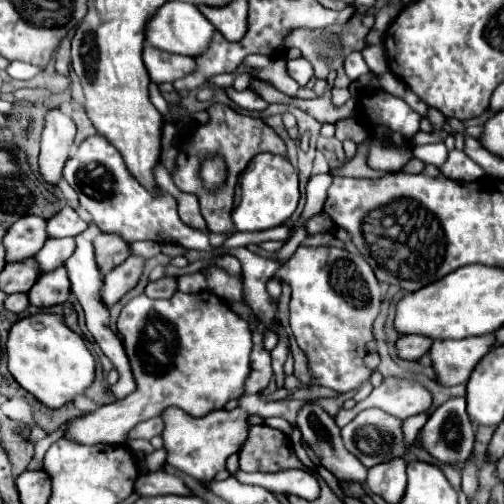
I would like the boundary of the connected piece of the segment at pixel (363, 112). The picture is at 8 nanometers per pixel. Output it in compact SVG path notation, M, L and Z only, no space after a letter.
M380 90L373 96L362 96L359 105L359 120L371 128L371 148L369 148L369 158L367 164L373 170L383 170L383 172L397 172L401 170L411 158L411 148L413 148L413 136L419 132L419 120L421 116L413 112L404 100L397 98L384 90Z

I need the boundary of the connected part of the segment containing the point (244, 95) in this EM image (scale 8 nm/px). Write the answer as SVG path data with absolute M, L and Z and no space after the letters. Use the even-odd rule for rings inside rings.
M227 88L227 94L229 94L229 98L235 102L235 104L239 104L241 108L245 108L245 110L257 110L257 112L261 112L261 110L265 110L269 104L259 96L259 94L255 94L253 90L243 90L243 92L237 92L237 90L233 90L233 88Z

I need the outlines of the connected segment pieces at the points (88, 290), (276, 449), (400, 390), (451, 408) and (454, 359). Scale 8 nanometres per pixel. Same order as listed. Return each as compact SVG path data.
M77 234L75 236L75 252L71 254L71 258L67 258L65 262L65 270L67 270L67 276L69 276L69 282L71 282L71 292L77 296L77 300L81 302L83 310L85 310L85 318L87 318L87 328L89 332L93 334L95 342L99 344L99 348L103 350L103 354L113 362L115 370L119 372L119 380L109 388L117 400L123 400L127 398L135 388L137 388L137 382L133 378L133 372L131 372L131 364L129 364L129 358L127 358L127 352L125 352L125 346L123 342L119 340L119 336L115 332L111 332L109 328L109 322L107 322L107 306L103 306L101 302L101 294L99 294L99 288L101 288L101 272L95 264L95 254L93 254L93 244L89 240L85 240L83 234Z
M265 424L249 428L249 438L245 440L239 452L239 464L241 464L241 470L245 472L279 472L285 468L305 468L307 470L307 466L291 450L289 438L281 430L275 430Z
M387 378L379 388L373 388L373 392L365 400L357 402L351 410L341 408L335 416L335 422L339 428L343 428L365 408L381 408L395 418L409 418L425 412L429 406L431 394L423 386L411 380Z
M449 398L427 420L421 430L423 448L441 462L465 462L473 452L473 424L465 412L465 398Z
M493 334L471 336L463 340L433 342L429 354L439 386L465 384L477 362L491 350Z

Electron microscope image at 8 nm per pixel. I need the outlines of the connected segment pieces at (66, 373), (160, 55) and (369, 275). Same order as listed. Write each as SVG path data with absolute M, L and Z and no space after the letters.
M33 314L19 320L9 332L7 356L13 378L47 408L65 406L83 394L95 378L95 360L83 338L69 330L55 314Z
M149 44L143 50L143 62L145 62L147 72L155 84L175 82L177 78L185 78L187 74L191 74L197 68L195 58L179 56L179 54L167 54L167 52L157 50Z
M299 246L297 252L277 268L275 276L279 282L291 286L291 330L297 338L297 344L303 348L309 360L309 368L313 372L313 384L333 388L335 392L347 392L365 382L371 370L363 364L363 356L367 354L365 344L373 338L371 324L379 314L381 290L379 282L365 262L363 256L351 256L341 248L329 246Z

